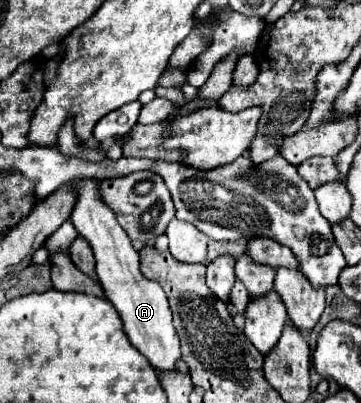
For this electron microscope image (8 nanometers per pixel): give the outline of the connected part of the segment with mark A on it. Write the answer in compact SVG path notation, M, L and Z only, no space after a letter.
M77 178L69 186L77 192L77 202L71 212L71 222L81 238L91 244L97 262L97 276L107 300L115 306L123 320L123 328L131 344L151 362L157 370L171 370L179 360L179 336L171 322L171 310L163 288L147 280L139 270L139 252L131 246L129 236L117 224L113 210L101 198L99 178Z

